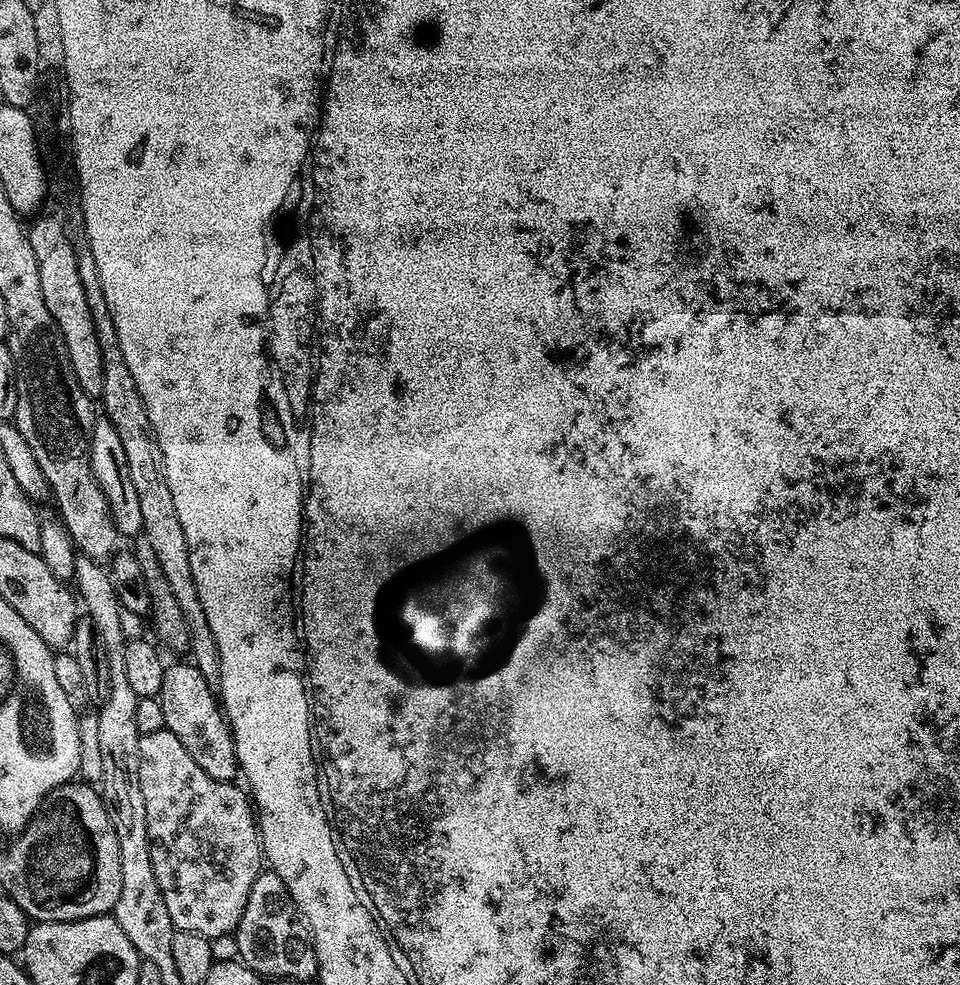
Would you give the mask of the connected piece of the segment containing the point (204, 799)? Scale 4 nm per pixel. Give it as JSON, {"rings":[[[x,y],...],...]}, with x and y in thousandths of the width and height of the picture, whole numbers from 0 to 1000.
{"rings":[[[177,742],[161,743],[160,745],[152,745],[146,748],[144,753],[144,770],[146,771],[146,797],[148,798],[148,810],[152,810],[152,839],[156,847],[156,871],[160,875],[160,891],[165,891],[165,904],[169,904],[169,912],[173,916],[173,925],[177,927],[177,936],[183,941],[185,946],[197,946],[198,948],[210,948],[218,952],[226,952],[225,950],[233,950],[245,947],[248,936],[252,932],[252,924],[256,924],[256,912],[260,912],[260,899],[265,899],[265,895],[271,890],[273,884],[273,858],[271,855],[271,842],[269,840],[269,830],[265,825],[265,817],[260,811],[259,805],[253,799],[245,800],[246,796],[236,792],[221,792],[216,788],[215,783],[210,782],[206,775],[194,763],[194,758],[190,757],[185,749]]]}

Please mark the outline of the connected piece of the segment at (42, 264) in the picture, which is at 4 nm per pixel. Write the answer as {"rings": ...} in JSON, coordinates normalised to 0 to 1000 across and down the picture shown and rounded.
{"rings":[[[39,218],[34,222],[39,223],[29,231],[31,250],[35,250],[35,262],[40,262],[40,283],[44,286],[44,303],[48,303],[48,315],[52,315],[52,323],[56,323],[69,347],[73,372],[77,376],[77,384],[81,384],[81,392],[85,392],[91,402],[102,404],[106,400],[106,351],[102,351],[102,335],[98,335],[98,323],[94,321],[90,294],[85,292],[85,281],[81,278],[81,262],[77,260],[77,250],[73,246],[66,222],[61,218],[59,220],[46,218]]]}

